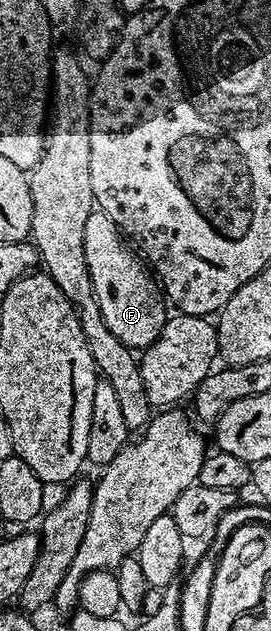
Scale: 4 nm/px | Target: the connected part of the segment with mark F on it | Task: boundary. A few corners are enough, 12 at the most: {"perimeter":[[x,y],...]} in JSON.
{"perimeter":[[107,213],[87,218],[83,254],[111,334],[150,348],[167,304]]}

